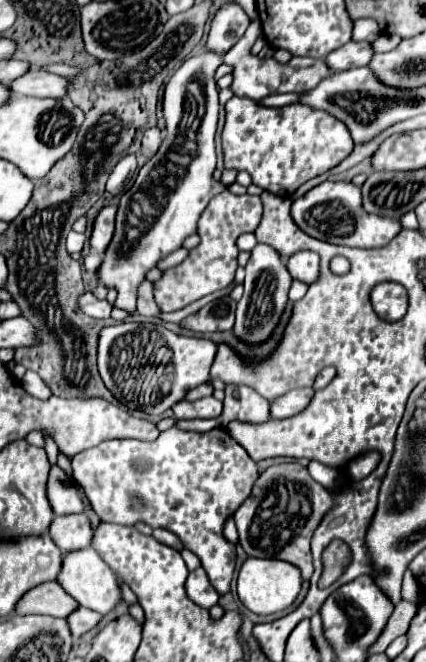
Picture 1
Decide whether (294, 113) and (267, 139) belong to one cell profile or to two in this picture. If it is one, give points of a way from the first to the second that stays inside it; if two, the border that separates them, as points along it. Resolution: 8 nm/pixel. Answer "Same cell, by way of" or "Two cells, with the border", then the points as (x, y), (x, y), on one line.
Same cell, by way of (288, 121)

